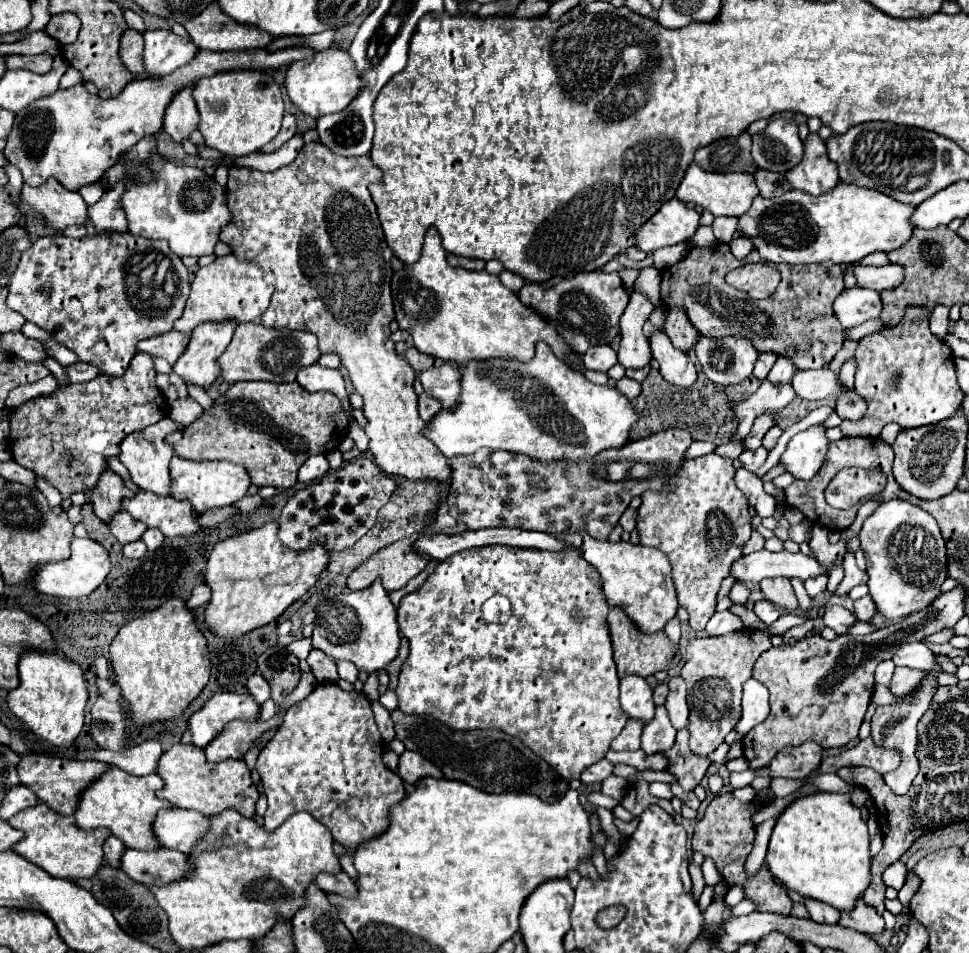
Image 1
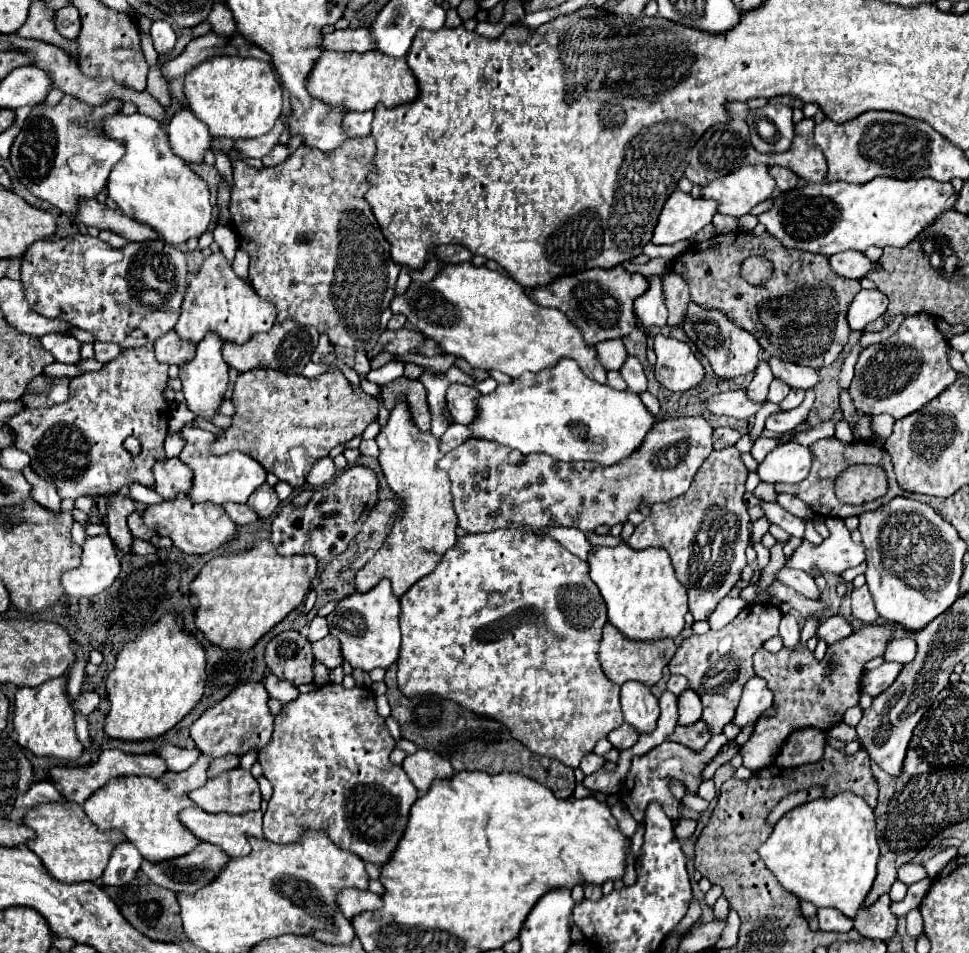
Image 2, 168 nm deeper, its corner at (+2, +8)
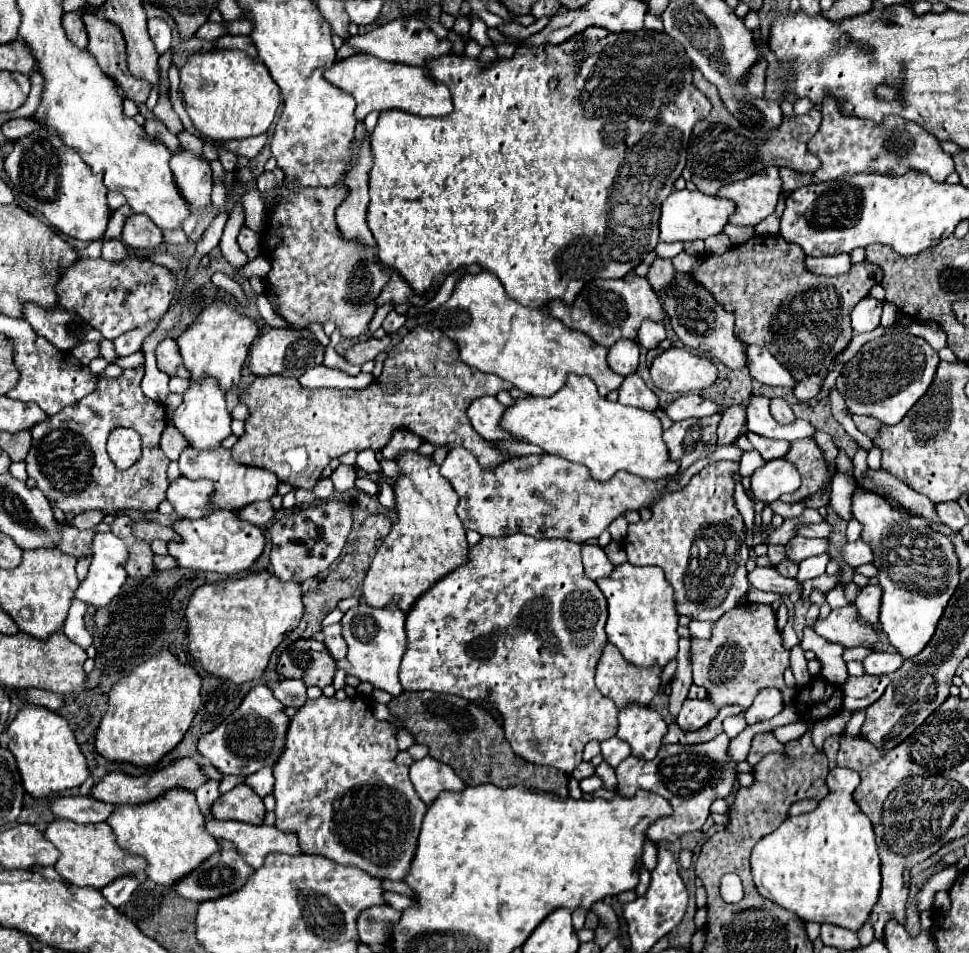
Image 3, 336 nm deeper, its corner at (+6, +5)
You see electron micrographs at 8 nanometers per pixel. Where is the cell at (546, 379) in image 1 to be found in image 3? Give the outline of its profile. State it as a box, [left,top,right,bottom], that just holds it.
[499,375,679,481]

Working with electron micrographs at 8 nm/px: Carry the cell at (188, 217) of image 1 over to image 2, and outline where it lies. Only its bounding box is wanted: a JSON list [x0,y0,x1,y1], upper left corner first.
[97,112,211,244]

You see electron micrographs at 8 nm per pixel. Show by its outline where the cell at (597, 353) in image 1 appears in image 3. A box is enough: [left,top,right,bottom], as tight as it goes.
[607,339,639,375]

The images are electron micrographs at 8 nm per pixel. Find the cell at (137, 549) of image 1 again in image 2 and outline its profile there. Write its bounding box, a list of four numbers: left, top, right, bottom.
[133,538,157,556]

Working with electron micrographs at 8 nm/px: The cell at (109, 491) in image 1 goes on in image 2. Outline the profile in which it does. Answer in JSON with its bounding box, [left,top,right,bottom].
[107,496,135,554]

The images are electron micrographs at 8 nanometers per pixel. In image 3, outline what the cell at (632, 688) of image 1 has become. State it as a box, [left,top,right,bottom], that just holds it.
[617,703,667,759]

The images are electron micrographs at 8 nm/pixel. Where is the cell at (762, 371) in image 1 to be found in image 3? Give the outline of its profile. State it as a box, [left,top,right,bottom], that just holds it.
[717,403,747,445]

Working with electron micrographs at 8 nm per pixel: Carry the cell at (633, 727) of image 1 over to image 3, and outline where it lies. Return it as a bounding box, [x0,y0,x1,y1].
[601,737,631,767]

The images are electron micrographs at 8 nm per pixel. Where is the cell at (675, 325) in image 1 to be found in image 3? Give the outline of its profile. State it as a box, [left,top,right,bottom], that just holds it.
[647,259,675,293]

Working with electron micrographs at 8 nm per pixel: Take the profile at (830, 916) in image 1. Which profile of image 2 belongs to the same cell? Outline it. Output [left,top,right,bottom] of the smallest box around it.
[817,908,853,932]

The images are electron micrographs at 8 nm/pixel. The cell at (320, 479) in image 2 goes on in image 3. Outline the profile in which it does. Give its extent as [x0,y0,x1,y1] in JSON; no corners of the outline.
[313,477,333,501]

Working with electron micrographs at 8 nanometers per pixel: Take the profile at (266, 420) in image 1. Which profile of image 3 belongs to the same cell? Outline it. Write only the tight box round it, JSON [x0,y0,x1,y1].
[231,325,513,489]

